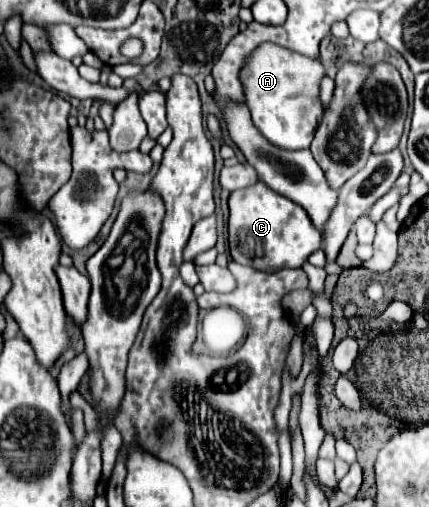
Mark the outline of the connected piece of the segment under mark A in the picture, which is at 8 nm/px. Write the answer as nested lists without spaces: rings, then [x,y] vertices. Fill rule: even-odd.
[[[261,44],[245,64],[241,82],[245,86],[247,108],[257,130],[281,150],[309,148],[323,114],[319,100],[319,80],[325,76],[319,60],[311,60],[277,44]]]

